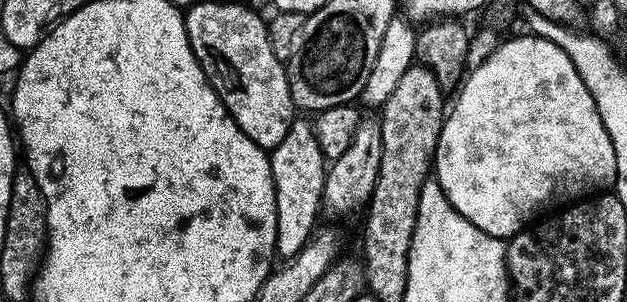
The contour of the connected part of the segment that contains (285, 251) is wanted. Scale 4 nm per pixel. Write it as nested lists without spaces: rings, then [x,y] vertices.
[[[295,119],[290,125],[288,135],[270,152],[270,167],[277,204],[275,253],[281,259],[289,260],[301,252],[315,233],[316,220],[322,210],[323,186],[328,169],[322,149],[315,138],[313,125],[307,119]]]

